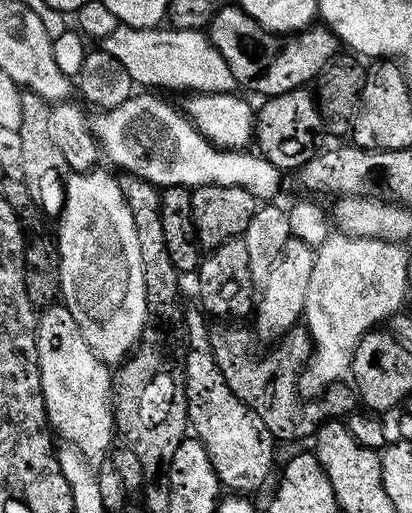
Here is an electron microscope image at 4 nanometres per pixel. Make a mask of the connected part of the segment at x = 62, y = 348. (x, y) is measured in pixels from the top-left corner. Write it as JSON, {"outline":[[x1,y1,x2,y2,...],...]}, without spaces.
{"outline":[[51,305,39,314,36,345,40,385,51,428,59,436,62,434,66,438,63,440,75,447,87,463,101,464,116,439,111,368,92,353,92,345,84,341,76,317,68,313,65,305]]}

